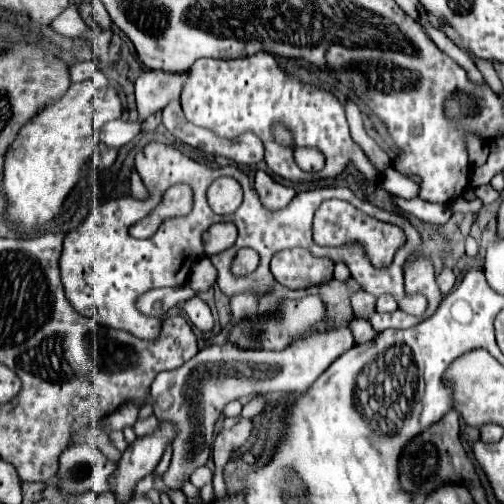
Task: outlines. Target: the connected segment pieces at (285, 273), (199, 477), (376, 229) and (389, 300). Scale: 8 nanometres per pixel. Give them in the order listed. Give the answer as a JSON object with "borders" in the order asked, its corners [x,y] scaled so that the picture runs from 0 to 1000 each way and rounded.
{"borders":[[[[581,492],[542,508],[538,540],[569,571],[609,571],[661,552],[661,516],[621,508],[605,492]]],[[[399,925],[379,940],[379,960],[391,968],[403,968],[419,948],[423,948],[423,937],[411,925]]],[[[649,397],[633,409],[621,437],[621,472],[633,488],[681,488],[688,480],[716,480],[744,528],[768,528],[784,504],[784,448],[752,437],[716,437],[716,417],[681,397]]],[[[760,583],[748,591],[748,603],[744,603],[744,619],[780,619],[792,603],[784,599],[784,591],[776,583]]]]}

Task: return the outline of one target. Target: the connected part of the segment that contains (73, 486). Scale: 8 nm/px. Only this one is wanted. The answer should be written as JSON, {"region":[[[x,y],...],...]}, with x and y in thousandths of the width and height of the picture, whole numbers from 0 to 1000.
{"region":[[[137,881],[117,905],[113,964],[125,984],[169,980],[177,972],[204,980],[220,976],[220,948],[232,937],[232,917],[216,913],[192,885]]]}

